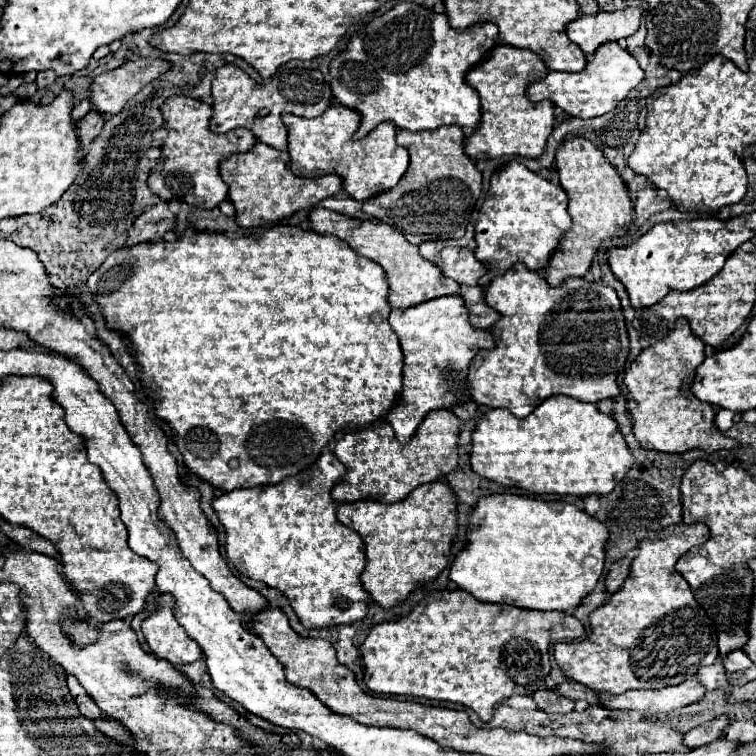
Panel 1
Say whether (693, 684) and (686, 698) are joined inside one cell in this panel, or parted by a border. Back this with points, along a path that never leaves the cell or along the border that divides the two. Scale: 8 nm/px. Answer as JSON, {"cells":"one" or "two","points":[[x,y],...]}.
{"cells":"one","points":[[685,690]]}

